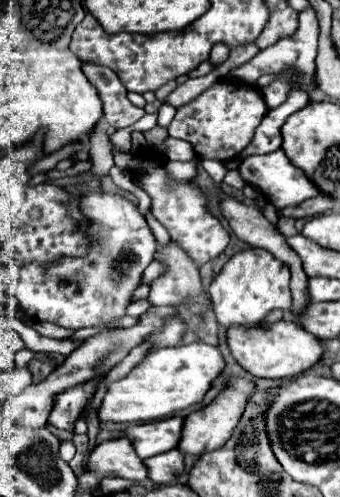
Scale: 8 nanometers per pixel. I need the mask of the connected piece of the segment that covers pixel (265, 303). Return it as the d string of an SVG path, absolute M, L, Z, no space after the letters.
M249 248L245 252L235 254L219 272L219 276L211 282L211 302L217 322L223 328L231 328L233 324L251 328L261 324L261 320L275 308L289 310L291 308L291 292L289 292L289 270L283 262L279 262L271 252L263 248Z

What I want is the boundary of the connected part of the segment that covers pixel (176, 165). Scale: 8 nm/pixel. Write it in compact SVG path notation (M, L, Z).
M199 158L187 162L169 161L166 164L168 175L173 180L189 180L197 173Z

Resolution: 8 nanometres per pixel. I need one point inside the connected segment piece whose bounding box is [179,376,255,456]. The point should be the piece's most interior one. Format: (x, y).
(206, 429)

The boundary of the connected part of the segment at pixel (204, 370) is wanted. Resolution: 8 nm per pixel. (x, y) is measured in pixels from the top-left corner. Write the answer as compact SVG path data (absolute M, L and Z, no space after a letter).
M203 342L159 348L147 354L125 378L107 384L107 394L97 408L97 418L101 422L145 422L167 418L201 402L223 366L221 352Z

